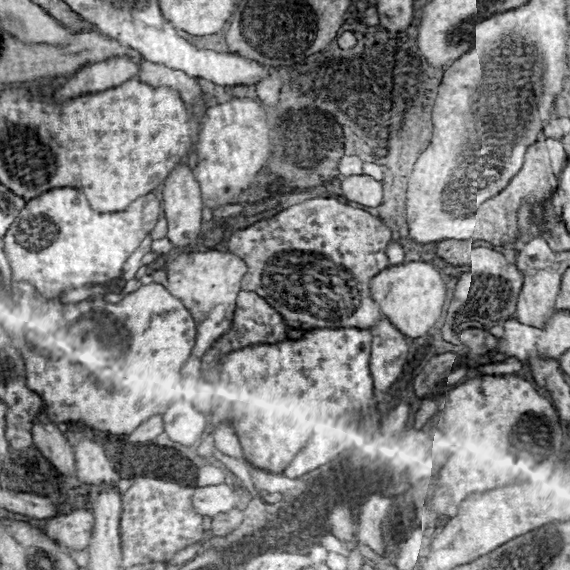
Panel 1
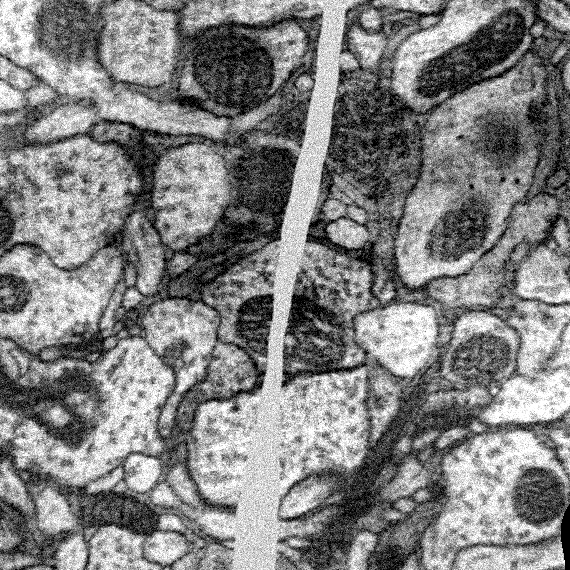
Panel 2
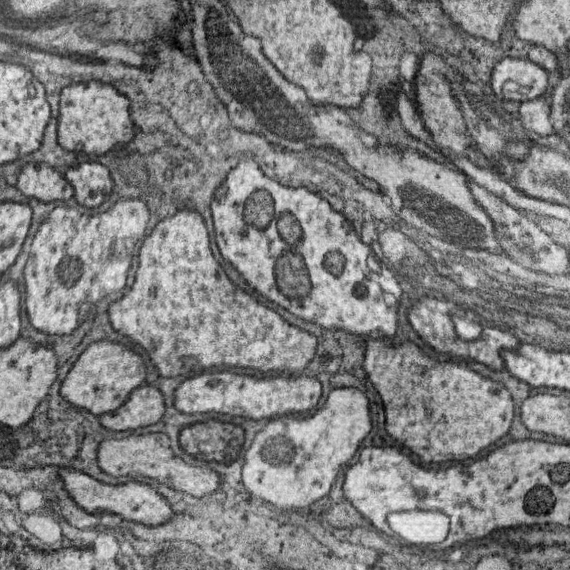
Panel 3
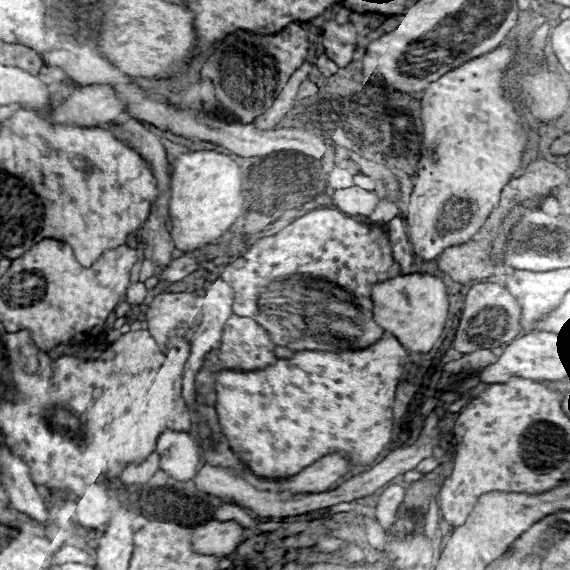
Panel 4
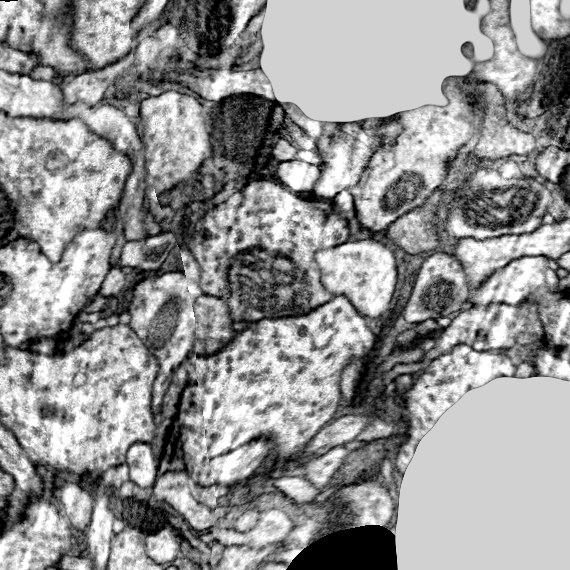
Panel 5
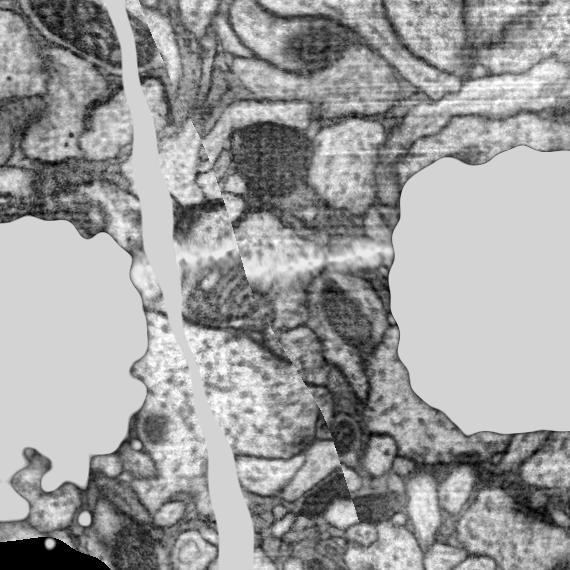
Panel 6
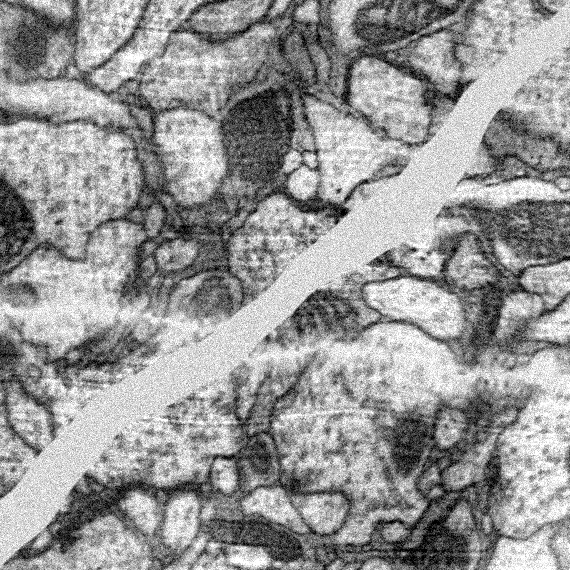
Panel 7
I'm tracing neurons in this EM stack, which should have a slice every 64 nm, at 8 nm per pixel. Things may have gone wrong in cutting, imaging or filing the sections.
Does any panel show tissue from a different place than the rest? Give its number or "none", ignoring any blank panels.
3

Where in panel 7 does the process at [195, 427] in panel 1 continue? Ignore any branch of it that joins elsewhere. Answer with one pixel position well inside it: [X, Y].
[224, 475]

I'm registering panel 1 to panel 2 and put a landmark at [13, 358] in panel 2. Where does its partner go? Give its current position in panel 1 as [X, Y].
[31, 298]

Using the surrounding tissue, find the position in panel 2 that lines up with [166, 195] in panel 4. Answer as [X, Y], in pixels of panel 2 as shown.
[148, 187]

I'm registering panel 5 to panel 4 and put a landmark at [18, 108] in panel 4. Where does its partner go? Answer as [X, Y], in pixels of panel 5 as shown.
[1, 111]

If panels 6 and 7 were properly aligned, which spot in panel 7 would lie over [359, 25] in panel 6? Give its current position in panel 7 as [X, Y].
[174, 15]

